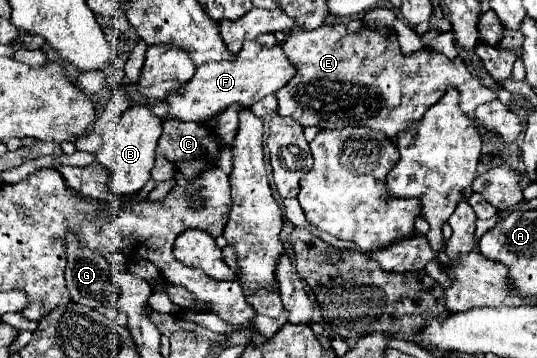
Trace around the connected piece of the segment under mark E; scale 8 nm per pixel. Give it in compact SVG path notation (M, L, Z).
M330 24L330 32L324 26L316 30L292 30L288 40L282 44L288 60L294 64L296 74L280 88L274 96L278 100L278 114L292 116L302 126L318 126L328 130L342 130L348 126L366 126L374 128L386 138L394 140L400 132L410 128L410 124L422 120L424 112L436 104L450 86L460 92L460 108L466 114L472 114L480 104L496 100L496 92L486 88L468 68L468 64L456 56L454 60L446 58L436 50L420 50L420 62L414 56L404 56L398 46L396 32L392 28L360 28L358 32L348 32L344 24Z

